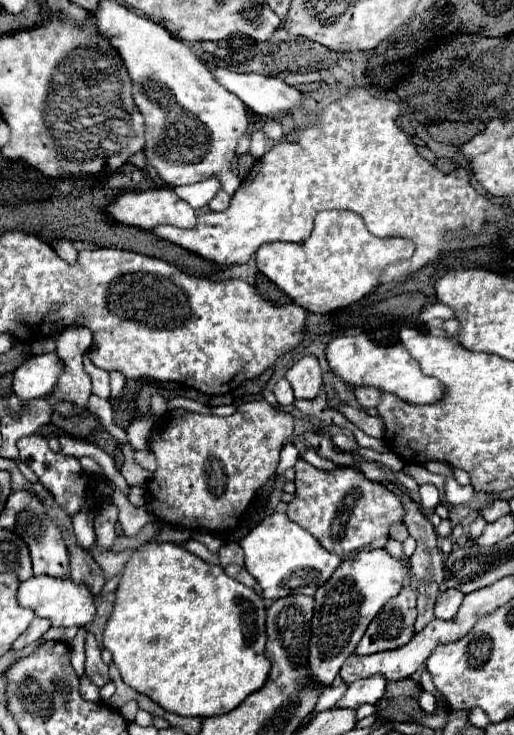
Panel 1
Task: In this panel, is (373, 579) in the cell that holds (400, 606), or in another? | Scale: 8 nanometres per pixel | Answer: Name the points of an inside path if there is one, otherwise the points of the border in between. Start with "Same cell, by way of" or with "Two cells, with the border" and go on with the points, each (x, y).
Two cells, with the border (360, 643), (370, 622), (373, 622), (382, 606), (388, 600), (395, 598), (395, 595), (398, 595), (399, 591), (405, 586), (405, 583), (409, 581)

